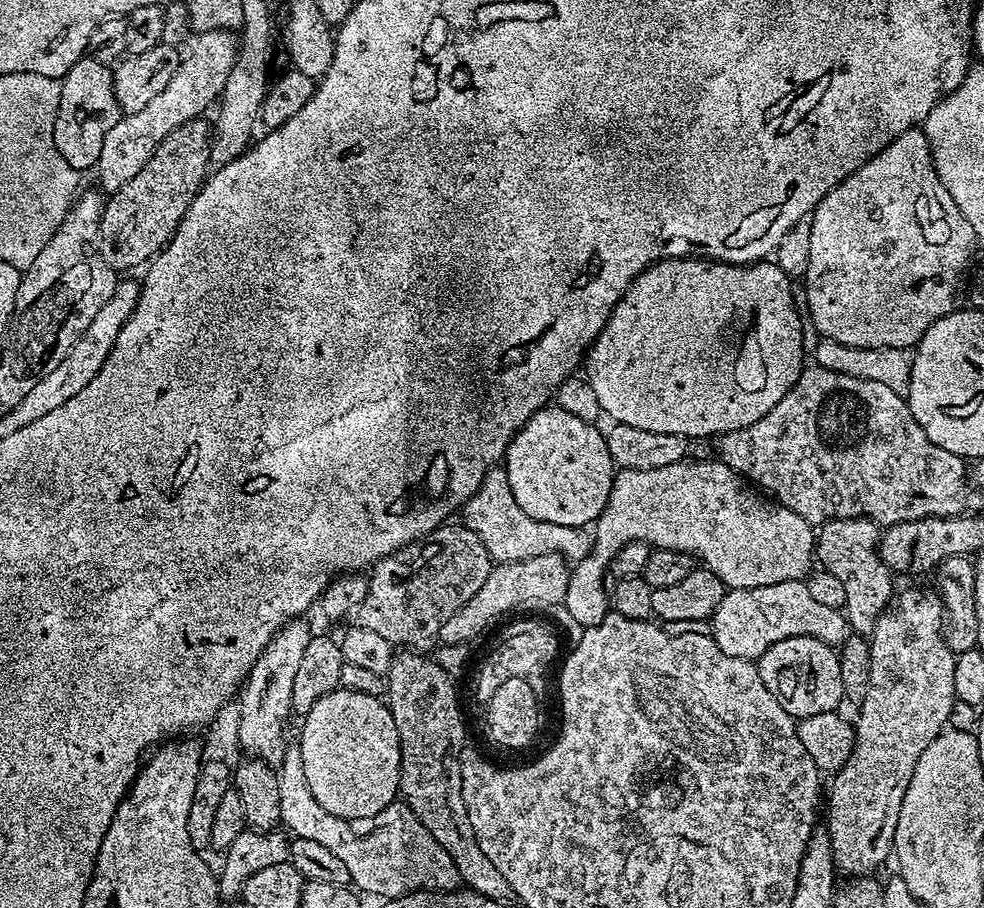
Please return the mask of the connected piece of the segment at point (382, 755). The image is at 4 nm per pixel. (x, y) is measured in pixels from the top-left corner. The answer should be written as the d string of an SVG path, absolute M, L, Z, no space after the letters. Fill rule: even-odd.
M336 688L318 698L302 718L298 743L310 794L330 814L357 820L397 803L400 790L400 739L392 712L381 697Z

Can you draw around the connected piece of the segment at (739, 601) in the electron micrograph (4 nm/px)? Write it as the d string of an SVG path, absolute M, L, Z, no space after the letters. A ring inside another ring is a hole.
M803 579L774 582L774 586L733 588L725 591L722 602L718 602L710 617L711 624L712 641L718 646L718 650L722 650L722 654L753 662L759 661L760 656L766 654L770 646L774 646L774 642L782 642L782 638L809 636L839 646L850 632L848 618L843 611L822 606L822 602L812 597Z

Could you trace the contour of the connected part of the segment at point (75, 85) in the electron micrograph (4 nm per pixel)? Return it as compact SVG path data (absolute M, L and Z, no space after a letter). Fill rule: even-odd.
M82 58L62 77L62 94L54 118L54 146L77 170L95 169L99 165L106 134L120 121L122 113L112 89L112 73L109 65Z

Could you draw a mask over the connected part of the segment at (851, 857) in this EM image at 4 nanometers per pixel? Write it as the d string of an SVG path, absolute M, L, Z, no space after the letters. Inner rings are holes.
M908 588L904 593L895 597L894 603L884 609L884 613L876 620L876 624L870 633L868 649L870 650L870 686L866 686L866 698L858 706L860 717L855 717L854 727L856 729L856 745L846 763L831 777L832 793L827 793L826 808L828 804L828 824L826 830L830 834L832 853L837 869L845 877L859 878L875 873L879 864L884 864L893 855L894 834L898 830L898 810L902 810L902 798L906 798L906 790L910 786L910 778L914 774L914 766L918 766L918 758L922 758L922 750L934 742L939 732L945 731L948 719L950 718L951 707L956 702L956 691L954 690L954 662L956 653L950 650L950 646L944 640L944 626L946 617L944 605L941 604L939 595L935 591L927 592L924 588Z

